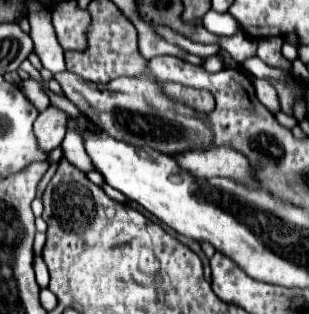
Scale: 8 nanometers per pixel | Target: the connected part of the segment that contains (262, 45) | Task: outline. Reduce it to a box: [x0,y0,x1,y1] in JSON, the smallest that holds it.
[258,36,292,74]

